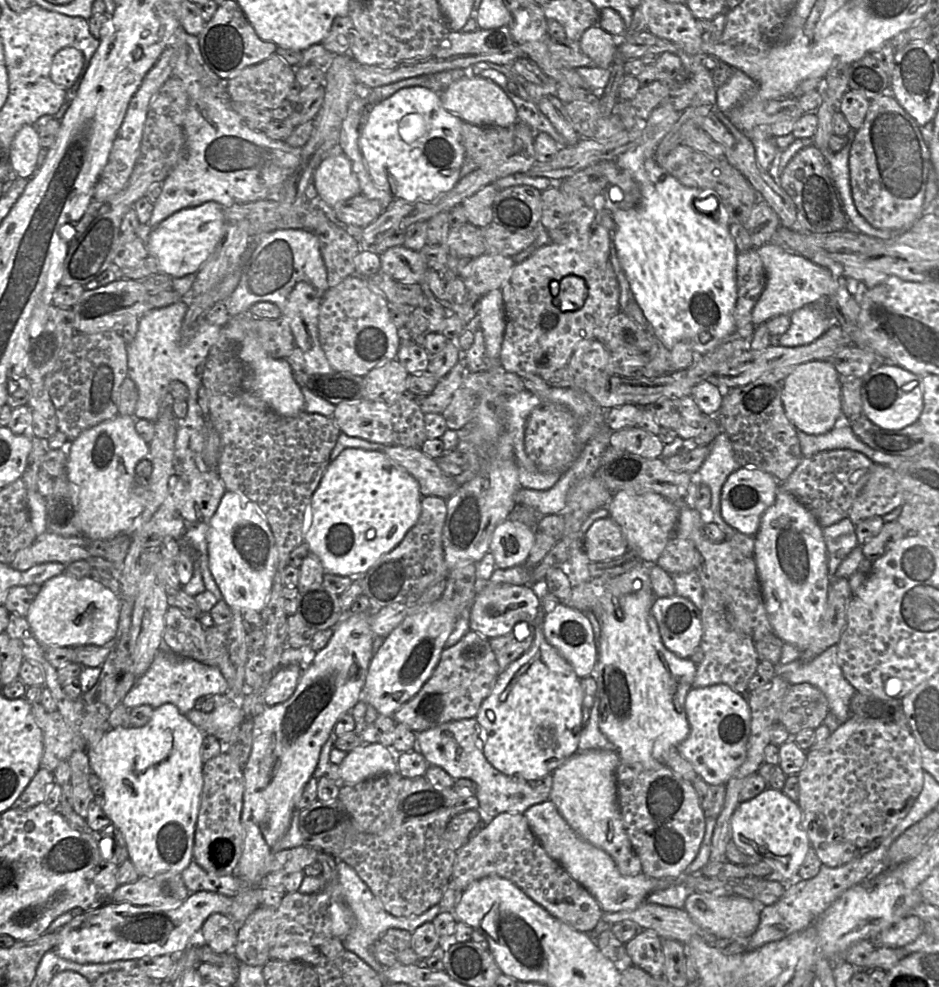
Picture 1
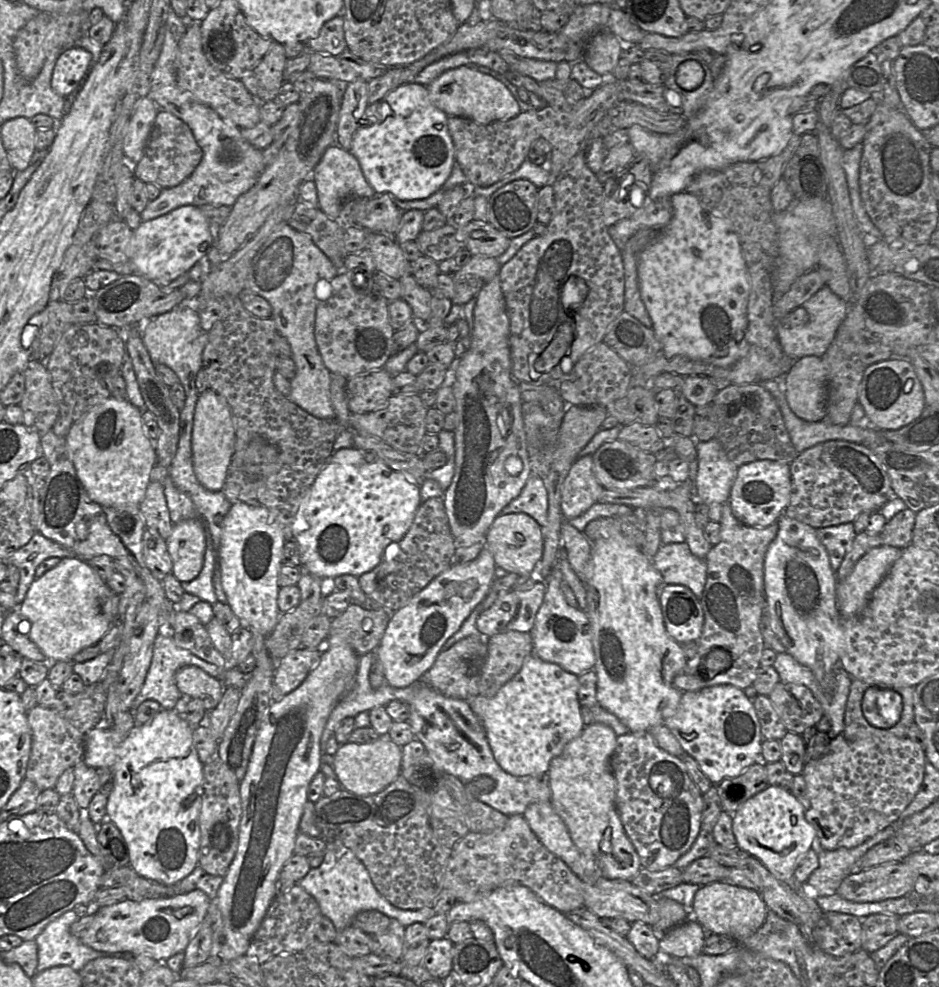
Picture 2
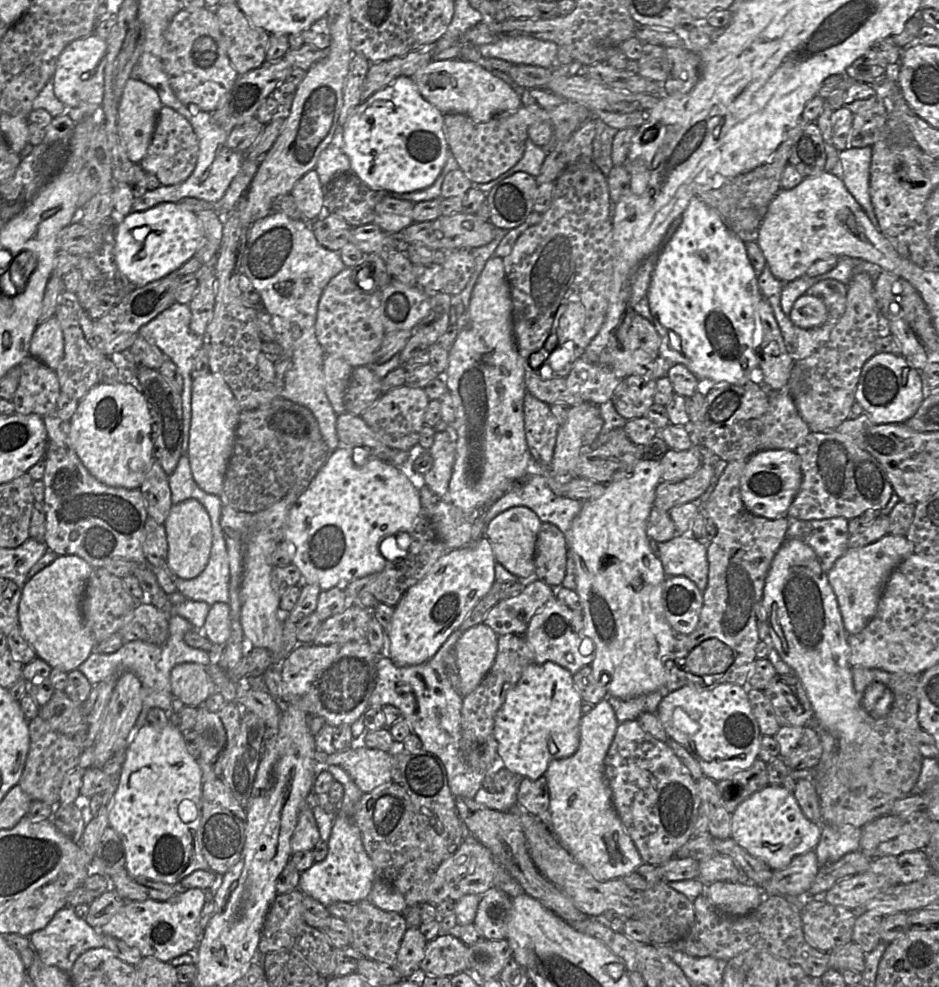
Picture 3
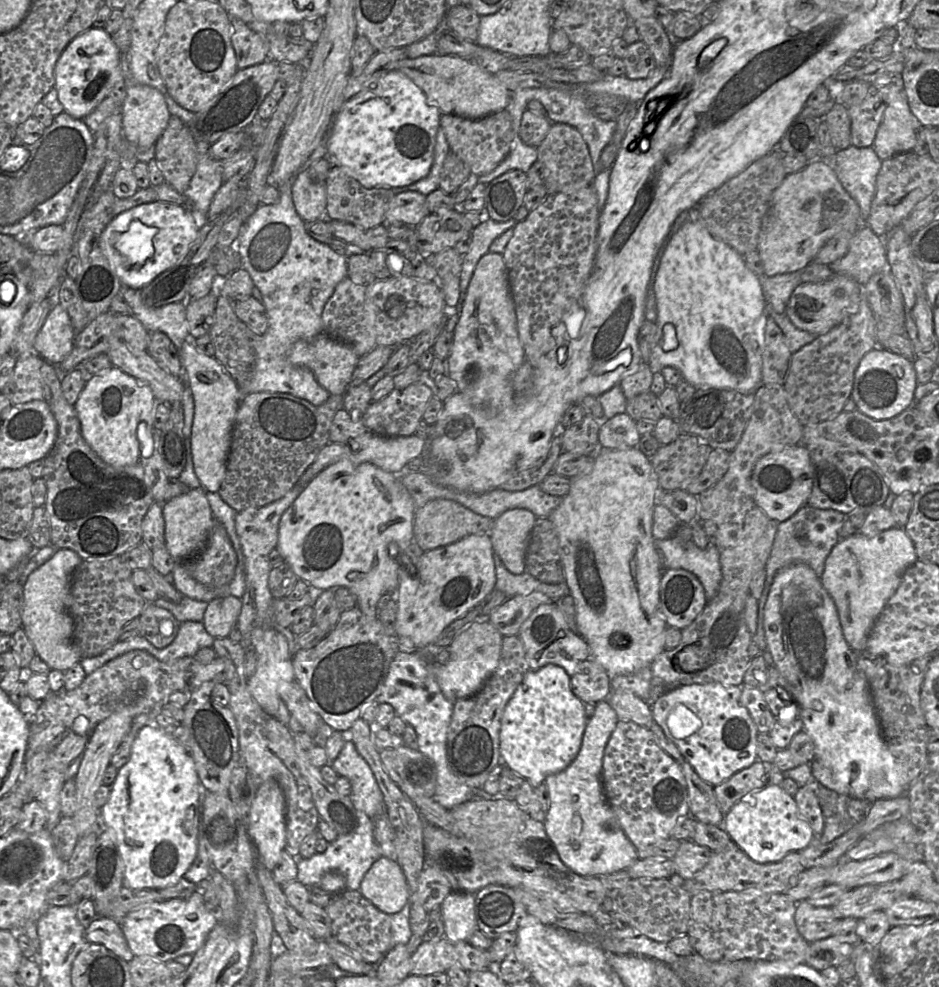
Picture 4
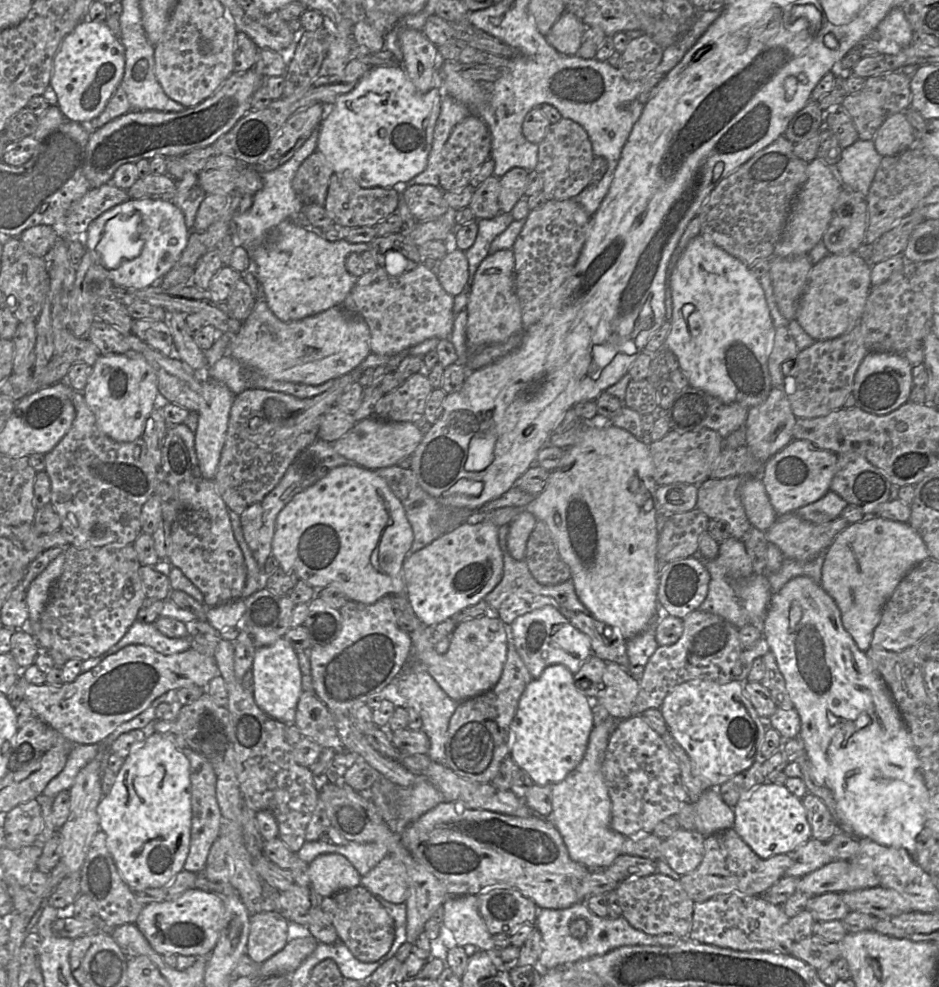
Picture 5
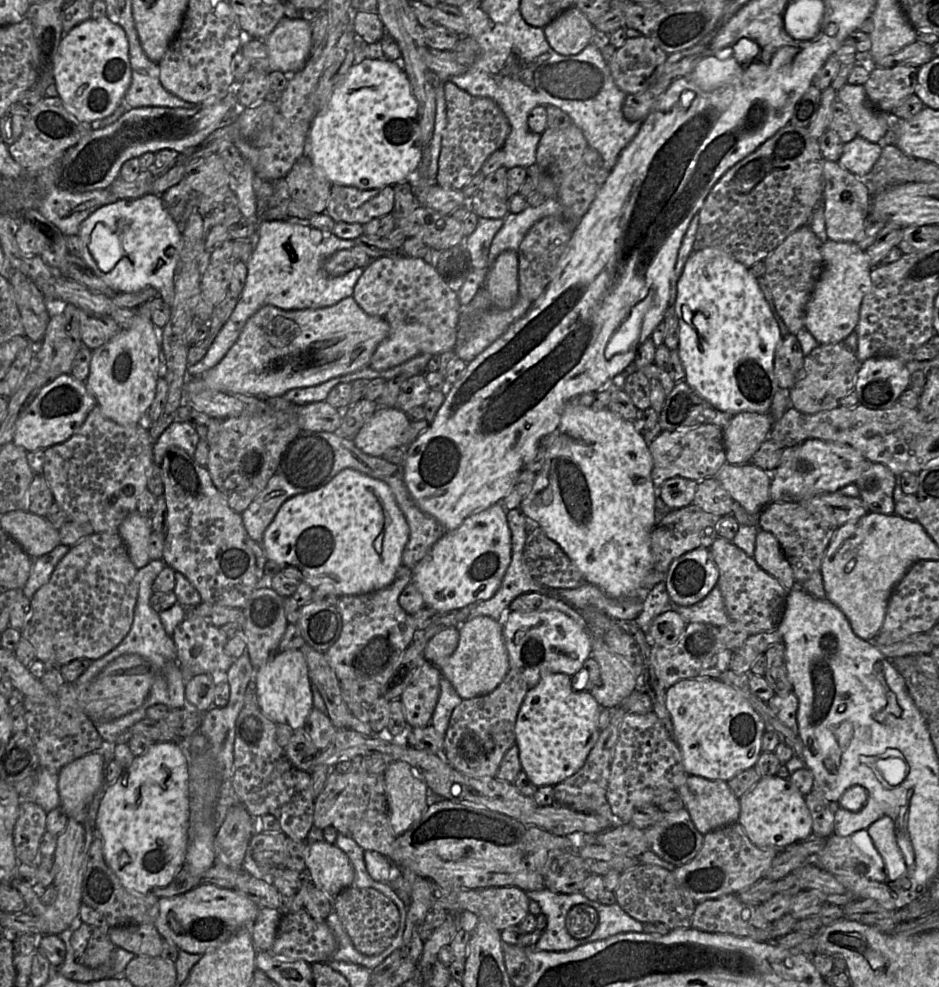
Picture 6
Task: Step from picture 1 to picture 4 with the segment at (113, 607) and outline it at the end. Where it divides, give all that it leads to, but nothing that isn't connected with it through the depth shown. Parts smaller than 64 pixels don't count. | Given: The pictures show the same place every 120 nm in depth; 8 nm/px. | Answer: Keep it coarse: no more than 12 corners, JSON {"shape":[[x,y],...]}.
{"shape":[[70,549],[23,585],[22,628],[36,655],[67,671],[82,659],[69,613]]}

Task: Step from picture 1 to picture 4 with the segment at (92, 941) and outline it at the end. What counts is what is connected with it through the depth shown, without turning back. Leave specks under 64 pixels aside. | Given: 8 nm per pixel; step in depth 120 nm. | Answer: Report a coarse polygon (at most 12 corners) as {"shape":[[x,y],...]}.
{"shape":[[203,893],[117,922],[135,956],[197,952],[218,923]]}

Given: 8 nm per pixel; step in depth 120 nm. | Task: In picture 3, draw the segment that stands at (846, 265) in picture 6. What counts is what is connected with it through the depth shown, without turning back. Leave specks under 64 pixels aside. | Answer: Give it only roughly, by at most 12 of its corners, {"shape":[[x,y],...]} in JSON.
{"shape":[[805,293],[788,317],[794,326],[810,329],[825,323],[821,298]]}

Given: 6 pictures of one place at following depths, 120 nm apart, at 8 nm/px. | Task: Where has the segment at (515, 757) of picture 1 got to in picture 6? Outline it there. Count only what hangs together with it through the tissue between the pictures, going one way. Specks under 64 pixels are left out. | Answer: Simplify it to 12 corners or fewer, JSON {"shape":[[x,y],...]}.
{"shape":[[546,673],[517,715],[534,785],[581,769],[601,709],[572,677]]}

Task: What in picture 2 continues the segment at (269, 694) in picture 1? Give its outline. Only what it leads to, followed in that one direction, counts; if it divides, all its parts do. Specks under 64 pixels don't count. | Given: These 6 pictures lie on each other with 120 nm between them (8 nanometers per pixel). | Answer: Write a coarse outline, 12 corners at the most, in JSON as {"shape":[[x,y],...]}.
{"shape":[[298,648],[278,661],[272,701],[298,688],[322,651]]}

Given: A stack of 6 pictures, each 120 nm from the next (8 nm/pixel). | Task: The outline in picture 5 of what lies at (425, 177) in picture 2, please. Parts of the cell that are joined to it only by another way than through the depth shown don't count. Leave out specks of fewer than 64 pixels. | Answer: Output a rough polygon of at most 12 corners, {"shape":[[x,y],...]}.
{"shape":[[374,66],[319,125],[317,151],[363,188],[422,173],[441,78]]}

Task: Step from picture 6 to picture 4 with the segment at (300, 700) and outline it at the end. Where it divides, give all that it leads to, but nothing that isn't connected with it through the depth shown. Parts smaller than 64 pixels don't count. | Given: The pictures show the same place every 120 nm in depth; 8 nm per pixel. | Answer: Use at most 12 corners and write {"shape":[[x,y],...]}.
{"shape":[[255,628],[249,647],[257,654],[247,680],[254,700],[275,716],[281,682],[295,680],[286,637]]}

